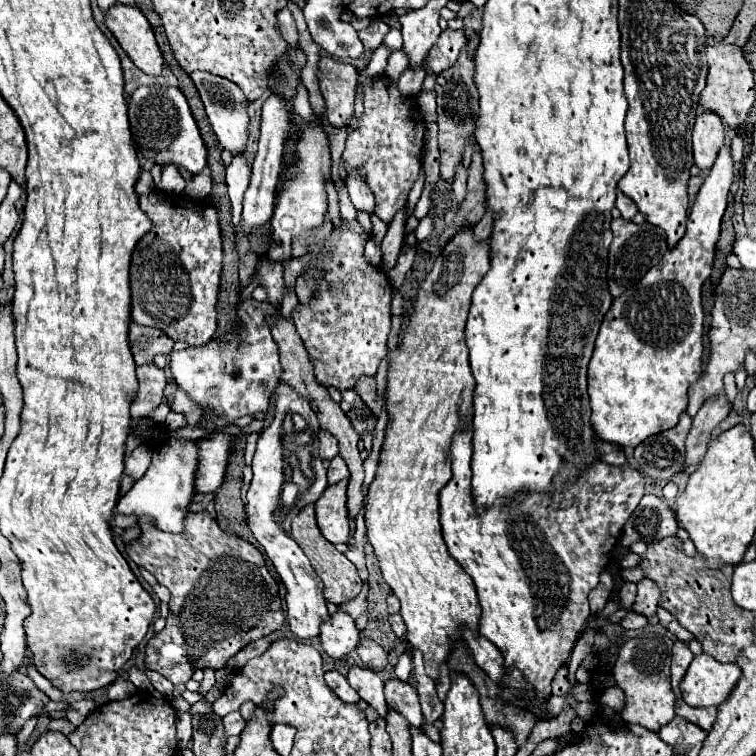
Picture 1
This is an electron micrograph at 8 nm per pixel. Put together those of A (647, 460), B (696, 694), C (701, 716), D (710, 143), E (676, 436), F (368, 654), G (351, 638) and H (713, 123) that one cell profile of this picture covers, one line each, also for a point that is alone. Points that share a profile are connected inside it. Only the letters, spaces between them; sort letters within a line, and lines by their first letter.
A E
B
C
D H
F
G

